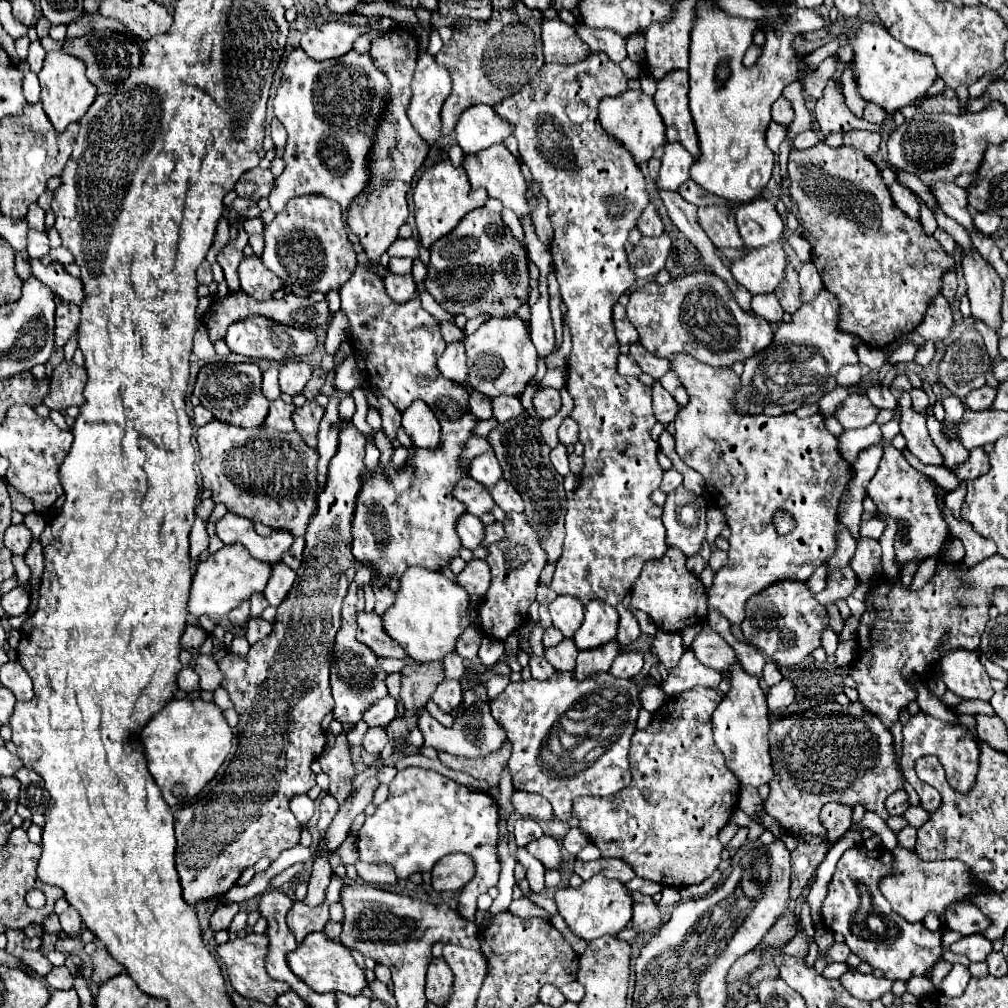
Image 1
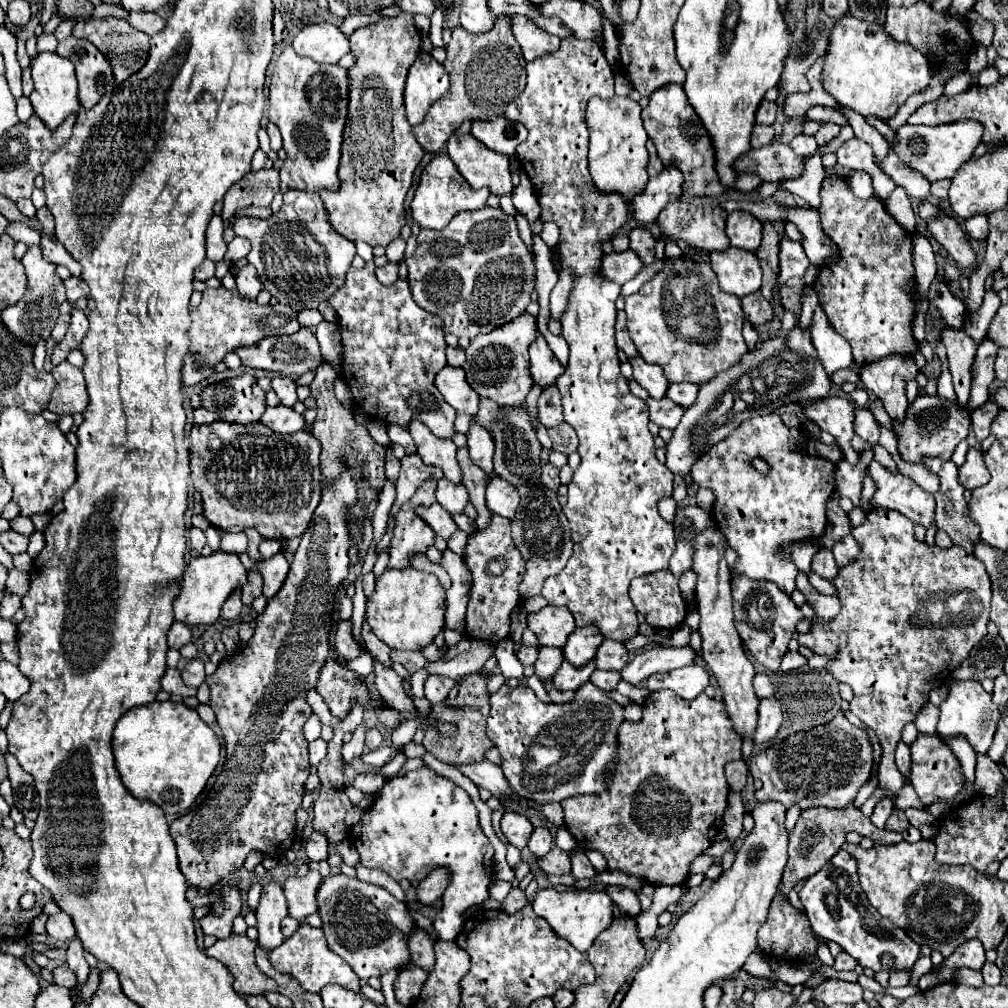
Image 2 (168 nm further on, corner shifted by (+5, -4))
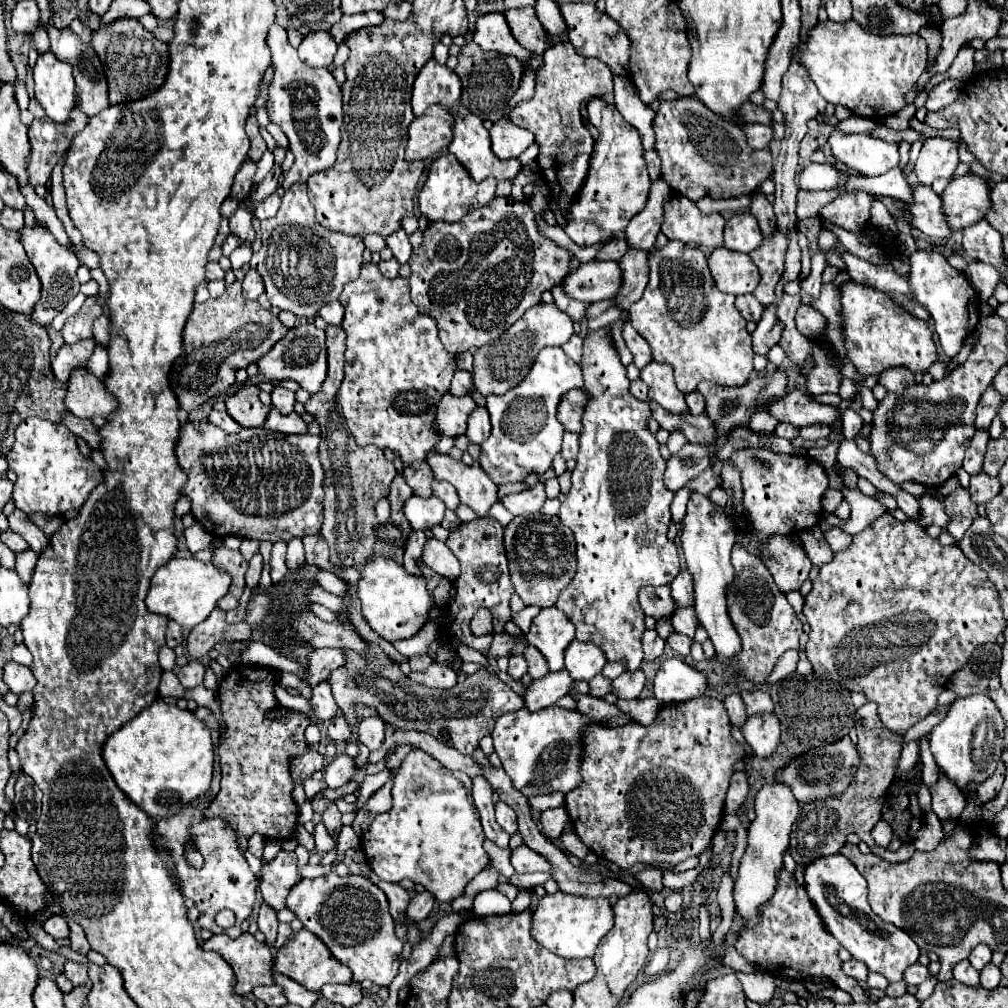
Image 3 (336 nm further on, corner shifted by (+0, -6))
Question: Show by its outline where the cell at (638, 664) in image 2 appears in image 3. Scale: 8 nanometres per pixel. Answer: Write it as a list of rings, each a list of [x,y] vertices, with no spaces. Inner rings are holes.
[[[641,669],[637,673],[621,673],[617,679],[613,679],[611,693],[617,699],[639,699],[643,685],[645,685],[645,673]]]

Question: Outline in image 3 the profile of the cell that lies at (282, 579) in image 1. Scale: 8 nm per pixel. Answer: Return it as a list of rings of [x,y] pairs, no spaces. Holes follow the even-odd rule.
[[[285,541],[273,543],[273,551],[271,551],[271,559],[269,559],[273,583],[279,583],[285,577],[285,573],[287,573],[287,567],[285,567],[285,549],[287,549]]]

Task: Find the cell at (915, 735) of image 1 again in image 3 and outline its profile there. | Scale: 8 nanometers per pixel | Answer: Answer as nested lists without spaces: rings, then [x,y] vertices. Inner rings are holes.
[[[941,775],[931,795],[933,795],[933,811],[941,821],[947,821],[947,819],[955,821],[961,817],[965,809],[965,797],[957,789],[957,785],[953,785],[945,775]]]

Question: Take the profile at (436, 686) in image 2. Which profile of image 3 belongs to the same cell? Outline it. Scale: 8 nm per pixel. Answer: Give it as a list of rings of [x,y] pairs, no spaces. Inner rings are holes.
[[[431,663],[425,671],[411,673],[409,677],[417,683],[423,683],[423,685],[435,687],[435,689],[451,689],[457,683],[457,673],[453,671],[453,667],[439,665],[439,663]]]

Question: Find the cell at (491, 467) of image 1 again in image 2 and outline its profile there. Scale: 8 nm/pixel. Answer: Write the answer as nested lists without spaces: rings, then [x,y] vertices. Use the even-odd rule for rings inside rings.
[[[474,419],[470,423],[470,431],[468,431],[468,451],[470,451],[470,459],[474,465],[478,465],[488,477],[494,475],[494,467],[492,467],[494,443],[492,443],[492,437],[484,427],[476,425]]]

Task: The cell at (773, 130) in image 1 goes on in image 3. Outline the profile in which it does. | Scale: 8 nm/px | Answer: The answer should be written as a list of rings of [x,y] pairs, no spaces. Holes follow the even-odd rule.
[[[745,125],[743,131],[753,149],[765,149],[771,145],[773,129],[769,125]]]

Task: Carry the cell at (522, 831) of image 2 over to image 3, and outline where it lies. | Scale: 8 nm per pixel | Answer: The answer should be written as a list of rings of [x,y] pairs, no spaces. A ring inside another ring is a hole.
[[[497,801],[497,803],[495,803],[495,817],[497,817],[497,823],[499,823],[509,835],[517,833],[517,817],[515,817],[515,811],[513,811],[509,805],[505,805],[503,801]]]

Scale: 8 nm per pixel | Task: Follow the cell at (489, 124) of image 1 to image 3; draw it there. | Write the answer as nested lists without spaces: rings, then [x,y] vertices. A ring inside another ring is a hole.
[[[499,119],[489,133],[491,149],[499,159],[519,157],[533,143],[533,133],[513,125],[509,119]]]

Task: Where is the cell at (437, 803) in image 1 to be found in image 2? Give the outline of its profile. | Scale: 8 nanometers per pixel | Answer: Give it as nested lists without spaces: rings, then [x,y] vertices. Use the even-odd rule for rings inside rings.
[[[428,767],[388,779],[384,787],[376,793],[374,805],[368,811],[364,811],[362,819],[350,829],[350,841],[360,853],[360,861],[364,867],[384,871],[396,881],[400,879],[422,881],[432,869],[440,865],[452,869],[452,883],[444,893],[444,911],[440,911],[434,919],[438,937],[444,941],[454,941],[456,935],[460,933],[460,927],[466,921],[464,913],[468,911],[468,907],[482,905],[484,899],[488,897],[488,887],[494,879],[494,869],[492,869],[494,847],[490,845],[488,837],[480,827],[478,809],[462,787],[454,785],[450,779],[436,775]]]

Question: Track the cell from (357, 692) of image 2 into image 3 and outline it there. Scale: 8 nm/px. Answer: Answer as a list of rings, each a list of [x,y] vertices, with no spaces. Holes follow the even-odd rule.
[[[319,683],[317,687],[313,687],[313,697],[309,699],[309,705],[313,707],[313,713],[307,715],[307,719],[311,723],[321,723],[321,721],[329,721],[335,717],[337,713],[337,705],[333,701],[331,695],[331,687],[329,683]]]

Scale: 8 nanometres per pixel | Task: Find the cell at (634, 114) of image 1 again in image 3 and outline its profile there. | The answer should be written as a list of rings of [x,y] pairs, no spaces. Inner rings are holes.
[[[591,99],[587,103],[587,115],[591,125],[599,131],[599,139],[595,143],[593,155],[589,159],[589,173],[577,201],[573,201],[573,209],[569,209],[569,219],[563,231],[571,237],[579,247],[591,247],[599,243],[607,243],[623,231],[631,217],[645,209],[651,179],[643,161],[643,145],[635,127],[631,127],[615,105],[605,103],[601,99]]]

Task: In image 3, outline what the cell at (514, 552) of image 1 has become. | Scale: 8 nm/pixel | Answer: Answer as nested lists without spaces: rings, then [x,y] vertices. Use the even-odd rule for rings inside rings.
[[[489,517],[473,519],[469,523],[461,523],[457,531],[451,531],[445,545],[459,559],[461,575],[451,583],[451,597],[449,597],[451,621],[447,627],[443,627],[443,631],[449,633],[449,641],[455,639],[457,643],[463,643],[481,653],[487,653],[493,641],[493,635],[475,637],[469,631],[469,619],[479,607],[487,607],[493,613],[495,633],[503,633],[503,625],[511,617],[509,599],[515,593],[515,589],[509,579],[509,567],[507,567],[507,557],[505,557],[505,547],[503,547],[503,527],[495,519],[489,519]]]

